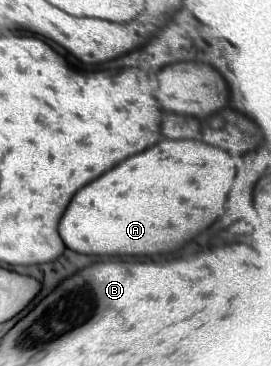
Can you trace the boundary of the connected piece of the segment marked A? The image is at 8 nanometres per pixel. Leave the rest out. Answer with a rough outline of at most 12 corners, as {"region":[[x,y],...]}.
{"region":[[162,140],[76,192],[64,244],[170,254],[222,216],[234,158]]}

